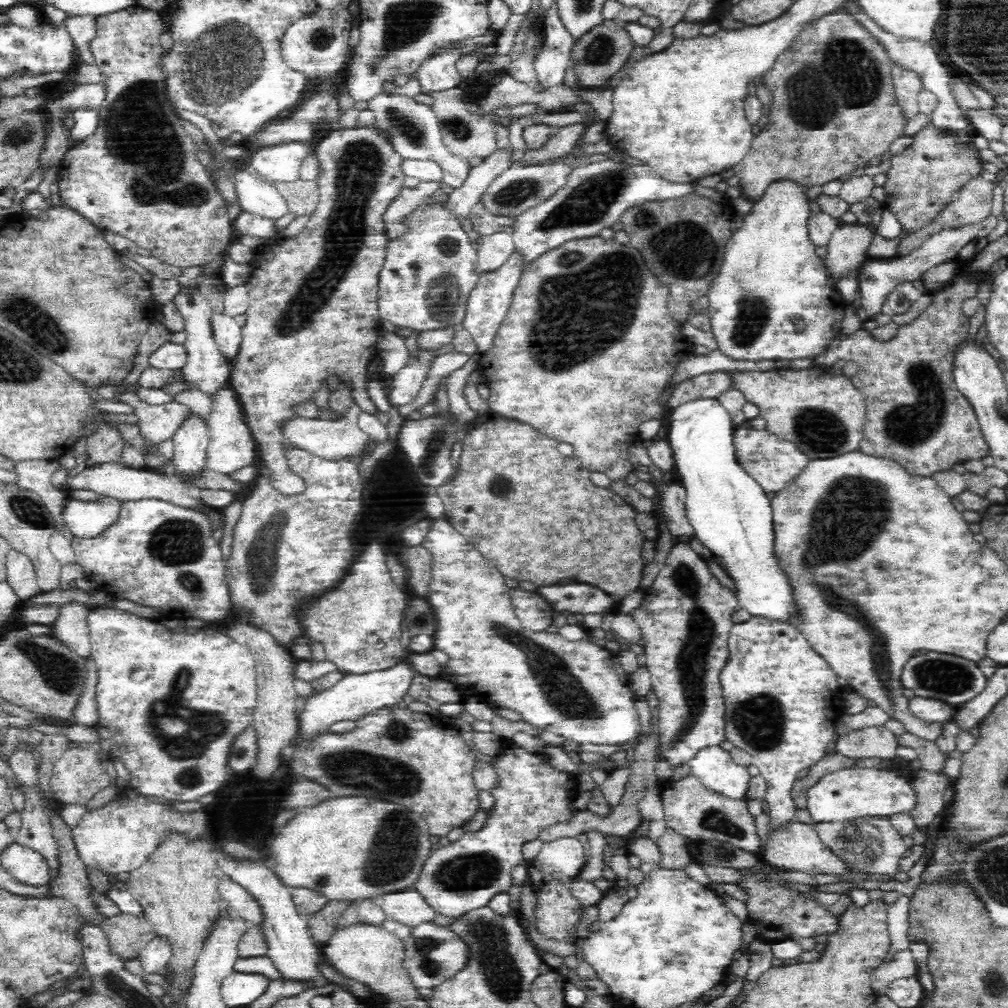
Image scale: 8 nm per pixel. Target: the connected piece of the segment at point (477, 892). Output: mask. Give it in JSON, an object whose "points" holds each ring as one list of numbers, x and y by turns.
{"points":[[510,741,503,742,501,752,494,757,491,764,500,778,500,782,490,790,496,800,491,809,492,818,488,818,478,832,467,832,458,842,451,842,449,846,434,847,412,886,435,914,446,918,458,918,469,910,486,906,495,892,510,888,513,881,512,868,523,861,522,845,535,840,540,829,555,822,565,821,573,814,568,808,577,792,574,773,552,770,547,759,540,754,529,753]]}

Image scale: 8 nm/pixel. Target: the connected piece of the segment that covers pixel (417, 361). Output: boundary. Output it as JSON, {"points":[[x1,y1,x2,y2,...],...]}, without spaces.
{"points":[[418,345,409,355,404,366,392,376,392,403,400,406,412,402,424,386,423,382,428,380,428,374,438,357,438,349]]}

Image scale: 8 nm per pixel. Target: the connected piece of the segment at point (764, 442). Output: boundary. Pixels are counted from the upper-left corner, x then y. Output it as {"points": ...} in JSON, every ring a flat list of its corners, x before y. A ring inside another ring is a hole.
{"points":[[747,423,735,430,734,445,736,445,736,455,744,469,762,485,767,493,778,493,784,490,811,461,807,454,800,452,791,442,780,440,764,429,752,429]]}

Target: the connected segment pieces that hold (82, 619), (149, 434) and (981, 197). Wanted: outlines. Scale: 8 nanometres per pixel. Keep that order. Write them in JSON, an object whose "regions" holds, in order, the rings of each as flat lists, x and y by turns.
{"regions":[[[72,602,61,605,59,616,52,624,52,636,63,642,85,661,91,658,91,640,88,635,87,606]],[[132,390,124,394,123,402,128,404,138,418,138,434,146,443,154,445,170,440,188,412,186,405,176,401,149,405,141,401]],[[978,176,958,190,955,198,946,205,945,209,937,216,936,219,919,228,917,231,911,232,908,238,902,240,900,244,899,256,906,256,915,250,918,250,926,244,926,240,930,240,934,234,940,234,942,230,960,230,960,228,971,228,983,222,992,213,992,189,993,183,989,183,981,176]]]}

